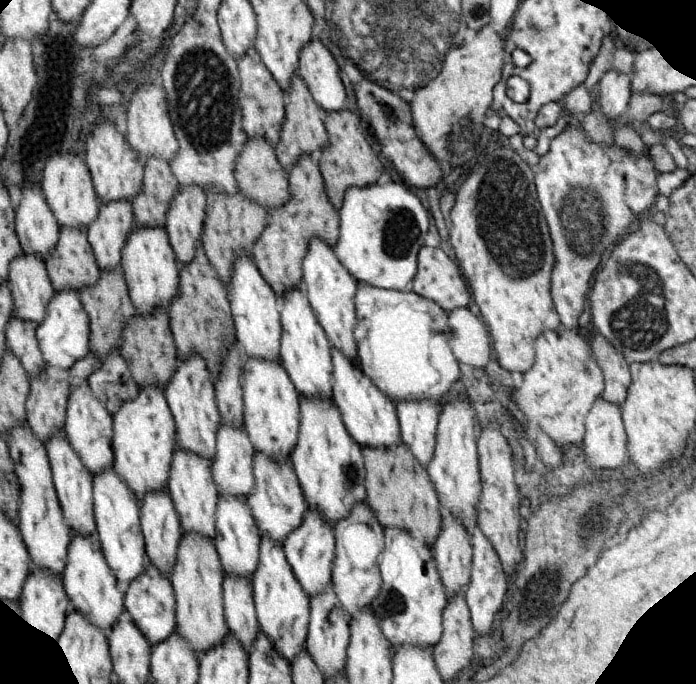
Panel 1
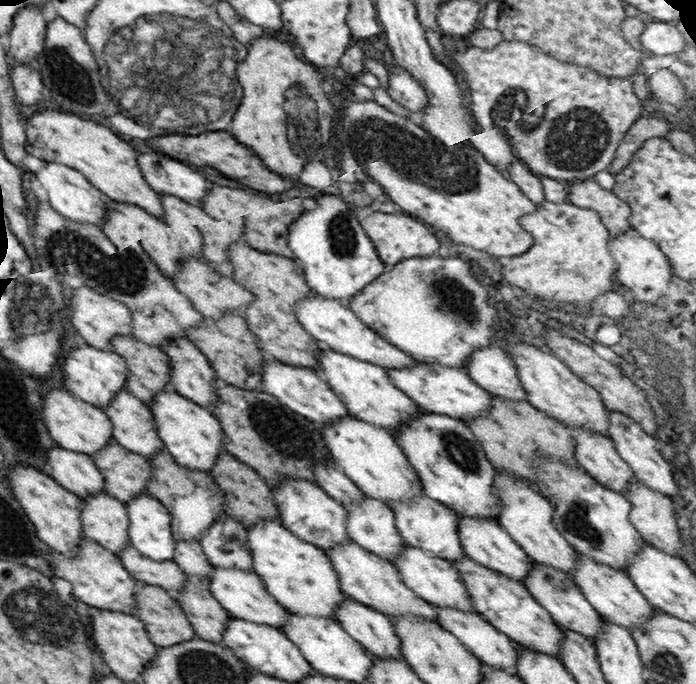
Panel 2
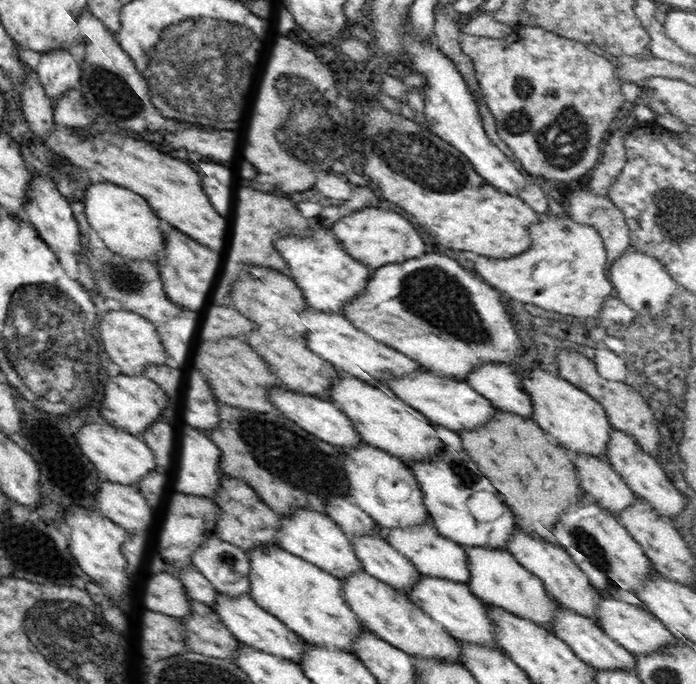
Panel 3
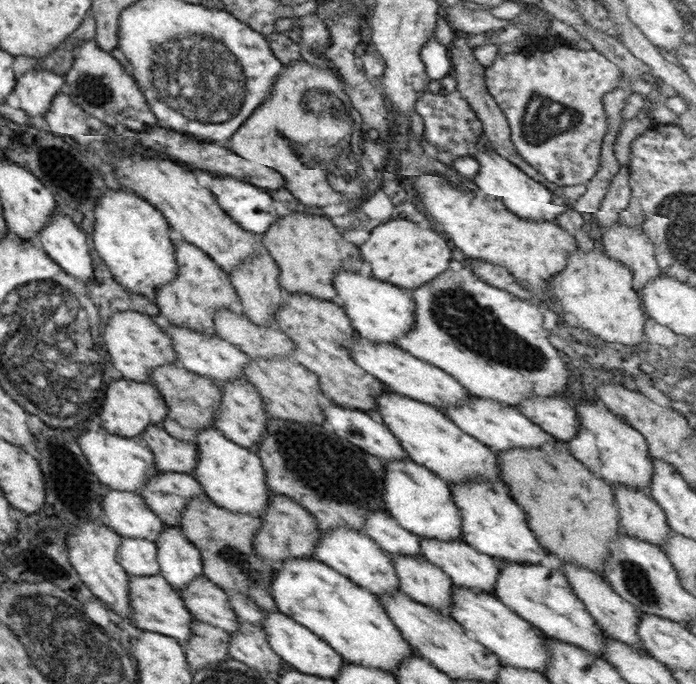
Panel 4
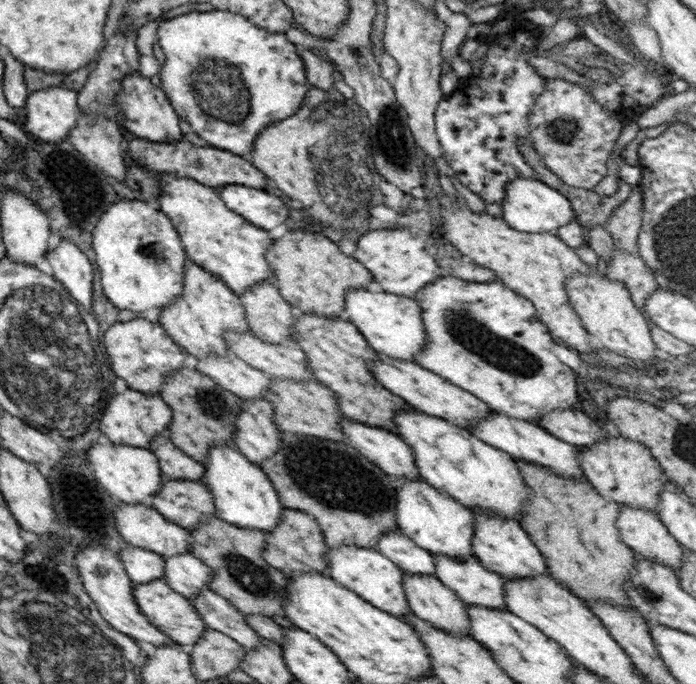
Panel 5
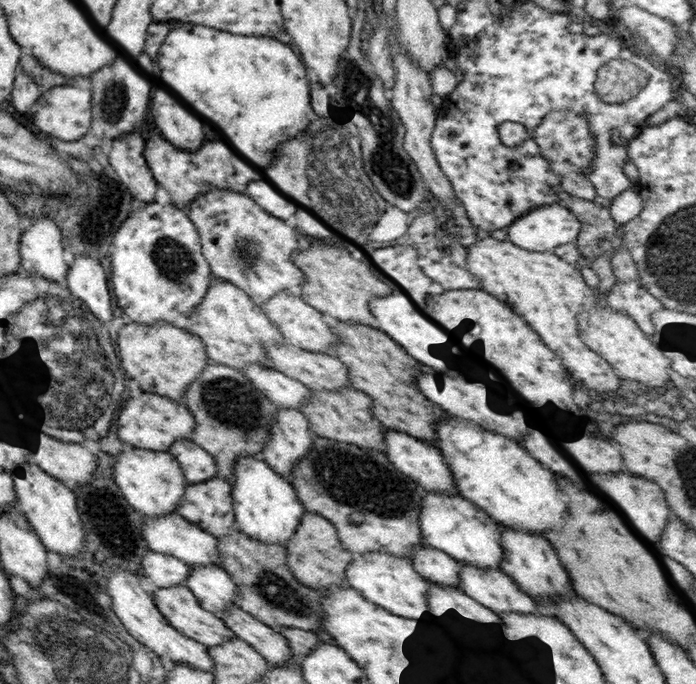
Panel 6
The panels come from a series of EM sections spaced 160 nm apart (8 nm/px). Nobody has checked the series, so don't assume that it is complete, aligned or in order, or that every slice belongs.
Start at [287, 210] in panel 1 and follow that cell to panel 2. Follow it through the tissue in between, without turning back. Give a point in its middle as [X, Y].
[278, 284]

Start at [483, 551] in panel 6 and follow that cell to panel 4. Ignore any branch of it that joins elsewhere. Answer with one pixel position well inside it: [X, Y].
[422, 502]

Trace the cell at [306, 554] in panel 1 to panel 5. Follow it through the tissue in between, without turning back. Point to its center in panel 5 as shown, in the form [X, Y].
[550, 606]

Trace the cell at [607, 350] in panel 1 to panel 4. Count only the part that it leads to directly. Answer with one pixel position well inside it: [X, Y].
[632, 247]

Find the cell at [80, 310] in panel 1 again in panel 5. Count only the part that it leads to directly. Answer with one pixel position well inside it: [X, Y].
[185, 574]

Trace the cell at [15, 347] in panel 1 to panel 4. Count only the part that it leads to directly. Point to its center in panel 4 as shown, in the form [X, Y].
[204, 599]

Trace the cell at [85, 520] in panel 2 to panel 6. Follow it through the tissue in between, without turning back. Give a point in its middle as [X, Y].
[166, 570]

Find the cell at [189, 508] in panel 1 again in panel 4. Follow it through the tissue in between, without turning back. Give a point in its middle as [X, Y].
[438, 637]

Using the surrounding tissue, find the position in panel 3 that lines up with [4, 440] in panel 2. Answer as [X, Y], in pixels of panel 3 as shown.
[16, 453]

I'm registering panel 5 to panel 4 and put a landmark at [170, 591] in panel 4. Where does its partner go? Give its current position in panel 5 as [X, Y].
[160, 589]

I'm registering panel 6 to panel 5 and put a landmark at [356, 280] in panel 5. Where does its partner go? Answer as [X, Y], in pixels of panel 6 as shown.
[364, 273]

